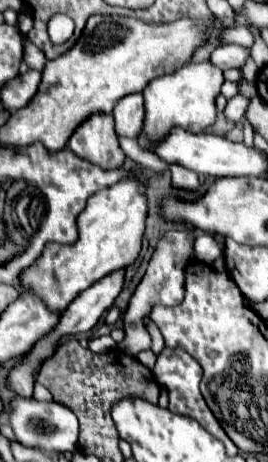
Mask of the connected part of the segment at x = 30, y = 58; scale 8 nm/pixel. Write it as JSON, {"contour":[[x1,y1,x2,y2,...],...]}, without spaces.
{"contour":[[27,41,23,61,25,61,29,67,39,69,39,71,41,71,41,69,45,67,45,63,47,63,47,57,45,57,45,53,43,53,43,51,39,51,37,47,33,47,33,45,31,45,31,41]]}

